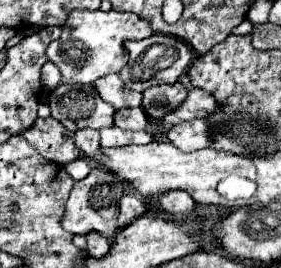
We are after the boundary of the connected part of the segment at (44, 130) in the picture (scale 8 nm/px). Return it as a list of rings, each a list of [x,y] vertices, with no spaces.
[[[53,117],[47,119],[37,119],[29,129],[19,133],[21,137],[27,139],[29,145],[33,145],[47,161],[53,163],[69,163],[81,155],[81,151],[75,147],[73,135],[69,133],[59,121]]]

